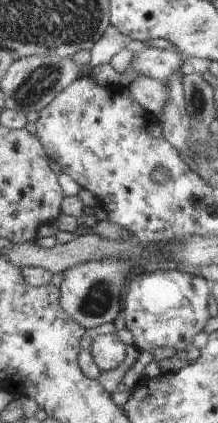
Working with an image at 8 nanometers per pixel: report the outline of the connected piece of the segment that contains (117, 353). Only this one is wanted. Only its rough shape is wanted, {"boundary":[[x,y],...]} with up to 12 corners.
{"boundary":[[116,334],[97,335],[89,350],[104,371],[118,369],[128,345]]}

